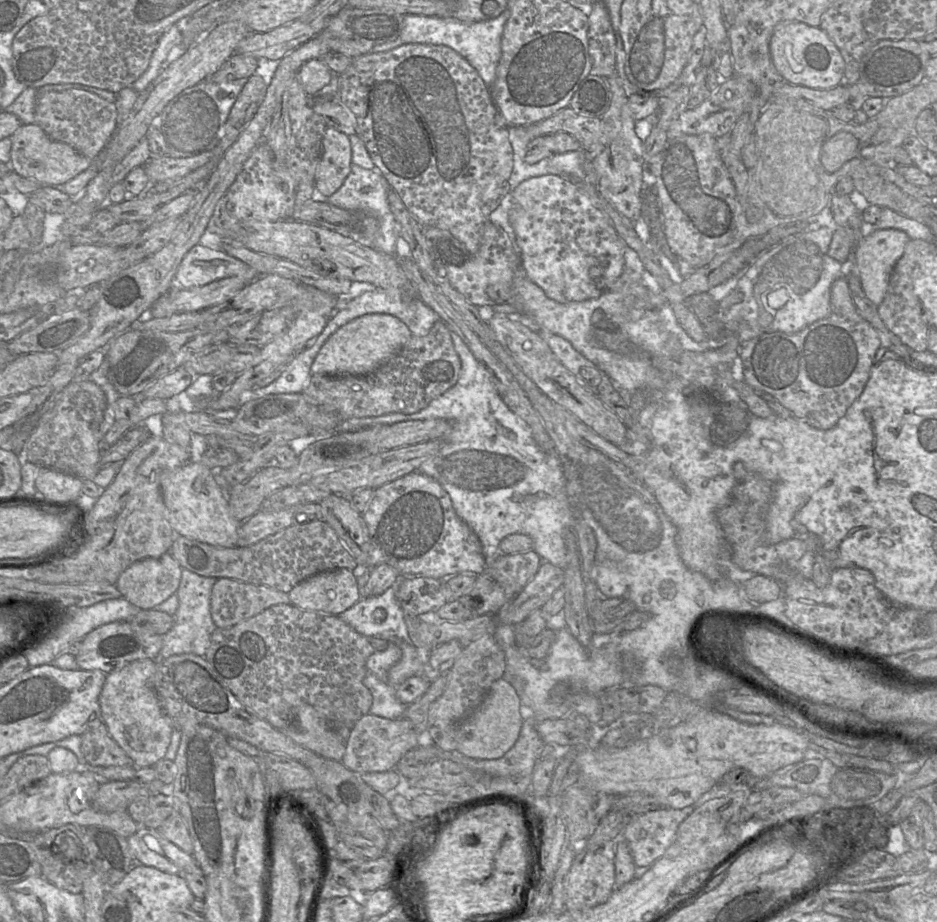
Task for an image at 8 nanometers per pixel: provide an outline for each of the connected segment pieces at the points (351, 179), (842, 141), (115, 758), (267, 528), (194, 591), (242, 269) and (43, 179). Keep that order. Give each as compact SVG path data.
M356 134L348 137L352 149L351 171L338 191L328 198L328 203L358 214L359 225L353 232L348 233L348 237L386 255L393 256L396 240L400 236L400 227L388 203L390 186L384 176L375 169L375 164L362 140Z
M836 133L822 146L821 163L824 169L829 173L836 172L854 157L857 146L858 140L851 133Z
M103 721L81 735L86 767L133 766L126 752L111 737Z
M261 508L252 517L242 522L238 529L238 547L251 546L294 523L294 508L266 510Z
M182 569L180 585L177 590L178 609L173 615L173 627L163 635L162 647L154 658L155 663L161 663L168 657L178 654L195 654L205 657L210 646L211 635L216 626L211 617L210 597L217 578L203 577L188 569Z
M198 243L183 257L175 274L175 283L190 289L232 276L254 281L257 274L248 264L223 250L213 250Z
M22 124L11 136L11 161L13 171L22 177L35 179L45 186L62 186L86 170L92 161L70 145L54 141L37 124Z

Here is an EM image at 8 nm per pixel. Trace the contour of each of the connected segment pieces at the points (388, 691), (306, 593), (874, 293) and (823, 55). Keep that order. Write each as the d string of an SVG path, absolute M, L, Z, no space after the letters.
M369 671L365 675L363 683L371 692L373 698L370 714L390 720L404 716L408 705L399 701L394 686L377 678Z
M343 568L313 575L289 593L290 603L300 609L339 615L360 598L353 570Z
M888 228L867 232L855 246L852 258L858 268L862 288L867 298L877 307L882 303L895 263L904 253L909 236L898 229Z
M799 21L777 24L770 40L770 53L776 70L789 84L830 89L843 83L844 59L834 41L820 27L812 27Z

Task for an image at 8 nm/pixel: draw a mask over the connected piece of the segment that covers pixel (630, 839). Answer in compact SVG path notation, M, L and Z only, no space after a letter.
M695 805L682 809L660 808L636 815L625 827L621 838L624 839L630 849L636 866L650 867L661 858L675 840L679 825L694 811Z

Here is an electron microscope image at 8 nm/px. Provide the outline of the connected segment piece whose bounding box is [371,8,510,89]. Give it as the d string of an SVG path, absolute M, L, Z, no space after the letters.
M507 8L494 19L475 23L465 23L454 17L406 14L403 18L402 30L397 39L375 46L371 52L386 52L408 43L448 46L475 68L490 89L496 78L496 69L501 56L501 38L509 16L510 10Z

